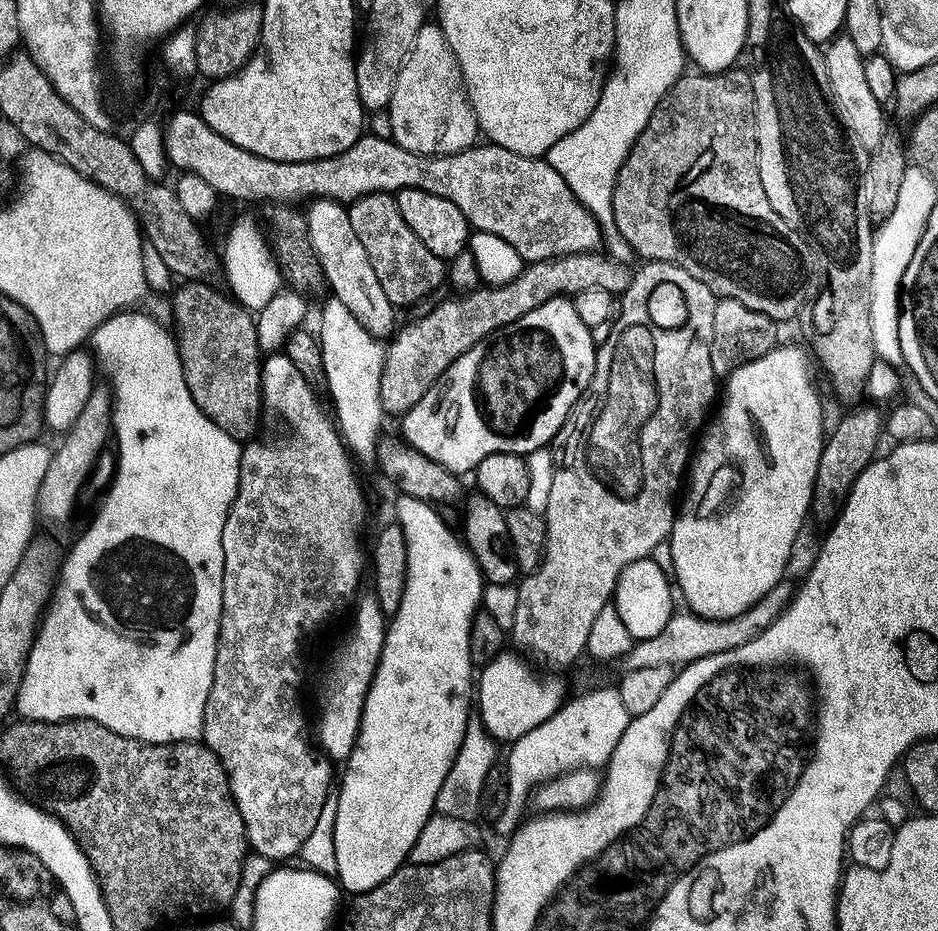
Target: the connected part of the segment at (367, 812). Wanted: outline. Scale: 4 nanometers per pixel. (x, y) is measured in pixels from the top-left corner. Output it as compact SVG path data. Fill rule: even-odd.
M401 494L397 499L395 523L402 526L402 534L406 534L406 562L408 563L408 573L406 574L406 590L402 594L402 606L398 606L396 615L391 617L384 634L384 645L382 646L382 658L378 670L372 679L370 690L366 694L366 702L362 710L360 719L360 733L356 735L356 744L349 754L344 772L344 781L340 784L340 796L335 797L336 821L334 822L334 858L338 858L335 879L339 887L345 893L359 894L374 890L390 874L394 874L406 863L410 854L410 846L418 839L418 834L422 834L422 826L436 812L436 799L438 790L442 790L442 782L446 782L446 774L450 774L450 766L458 754L458 750L464 741L464 735L470 723L468 717L468 707L474 704L474 665L470 658L470 646L468 645L468 635L472 625L472 617L476 615L480 604L480 591L486 588L482 579L480 567L474 562L474 558L468 552L468 545L464 543L459 535L456 536L448 529L448 524L439 516L437 509L426 500L410 498Z

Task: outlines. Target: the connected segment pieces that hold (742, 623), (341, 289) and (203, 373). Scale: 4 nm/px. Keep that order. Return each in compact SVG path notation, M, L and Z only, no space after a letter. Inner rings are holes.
M788 582L776 584L760 599L759 604L747 608L729 620L708 620L705 616L698 616L691 610L673 611L670 622L662 630L662 634L654 634L654 638L637 640L633 643L632 651L626 657L628 668L642 670L642 666L683 666L693 664L698 658L706 658L710 654L722 654L722 650L734 650L736 643L750 642L766 626L770 626L778 618L778 614L792 598L793 585Z
M313 200L307 205L308 233L310 234L310 246L314 246L314 254L318 254L318 263L324 271L324 279L327 287L332 288L331 295L342 302L352 314L366 326L366 330L377 338L391 337L397 331L397 309L386 298L386 290L382 290L382 282L378 282L378 274L374 274L374 266L370 266L370 254L362 246L358 234L354 234L354 225L350 223L350 214L345 205L337 200Z
M185 281L170 296L174 339L185 373L186 386L195 404L237 442L257 435L263 399L260 394L262 353L251 311L205 281Z

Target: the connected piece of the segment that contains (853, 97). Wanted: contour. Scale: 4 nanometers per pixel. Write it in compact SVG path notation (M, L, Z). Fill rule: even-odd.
M847 34L837 35L836 39L827 45L824 57L826 74L830 74L830 99L836 110L836 117L848 129L853 140L865 149L877 148L890 126L884 121L885 105L874 98L869 84L866 83L863 69L865 57L860 55L860 51L854 46L854 42L850 42Z

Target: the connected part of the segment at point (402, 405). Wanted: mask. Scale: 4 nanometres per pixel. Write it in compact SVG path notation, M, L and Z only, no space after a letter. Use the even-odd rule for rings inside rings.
M597 251L582 252L578 256L558 256L553 261L538 260L529 263L520 271L518 278L514 278L509 284L481 286L475 288L473 292L452 294L449 300L434 305L425 316L410 321L405 328L403 325L391 339L392 345L390 343L387 345L380 383L380 405L389 417L403 417L405 412L409 412L424 397L426 390L430 390L432 383L438 380L459 356L466 354L466 350L470 350L493 332L505 328L507 324L512 324L518 318L530 314L530 310L542 306L555 296L574 298L582 290L610 290L613 294L624 293L632 281L633 269L627 268L622 261L623 259L599 254Z

